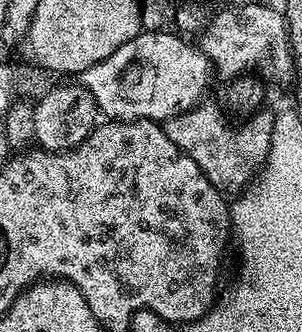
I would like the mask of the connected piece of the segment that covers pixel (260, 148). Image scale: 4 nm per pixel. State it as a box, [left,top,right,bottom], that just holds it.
[163,100,276,196]

